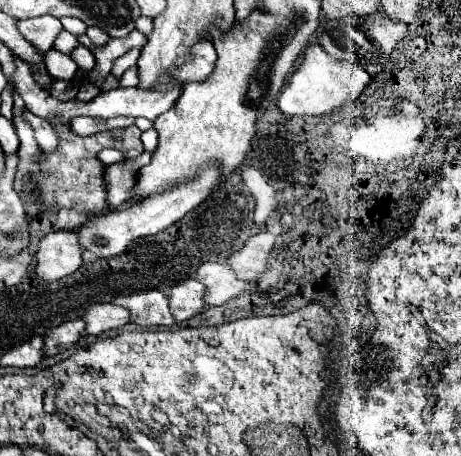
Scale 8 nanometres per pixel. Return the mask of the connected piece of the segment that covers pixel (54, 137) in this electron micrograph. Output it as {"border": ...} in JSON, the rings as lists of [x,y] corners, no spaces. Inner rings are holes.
{"border":[[[24,112],[24,120],[34,128],[34,136],[36,136],[42,152],[54,152],[58,148],[60,134],[46,120],[40,120],[38,116],[34,116],[30,112]]]}

